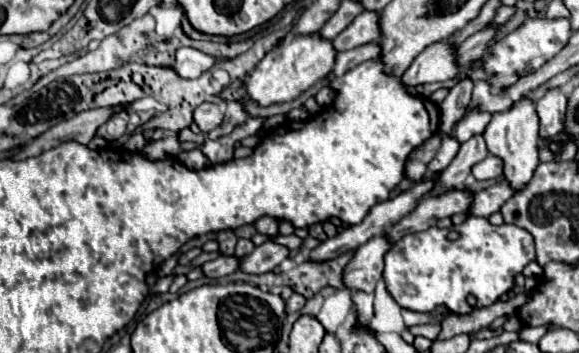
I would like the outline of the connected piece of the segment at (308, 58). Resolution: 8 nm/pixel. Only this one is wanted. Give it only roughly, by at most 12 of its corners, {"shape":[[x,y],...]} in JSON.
{"shape":[[289,34],[249,72],[259,106],[291,102],[331,72],[329,40]]}

